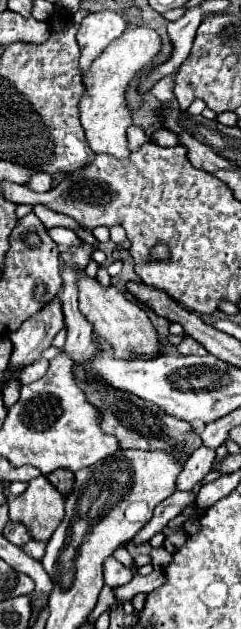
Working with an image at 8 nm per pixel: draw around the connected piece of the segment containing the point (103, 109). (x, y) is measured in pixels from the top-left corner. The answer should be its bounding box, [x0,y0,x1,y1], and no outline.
[81,28,161,160]

